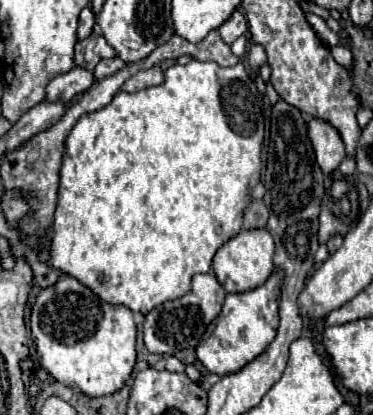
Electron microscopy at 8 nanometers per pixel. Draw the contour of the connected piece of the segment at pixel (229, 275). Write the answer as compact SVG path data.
M242 230L234 238L230 238L226 244L222 244L212 260L212 270L218 278L218 282L224 286L226 292L248 292L258 286L262 286L270 274L274 272L272 266L274 256L274 240L270 232L266 230Z

